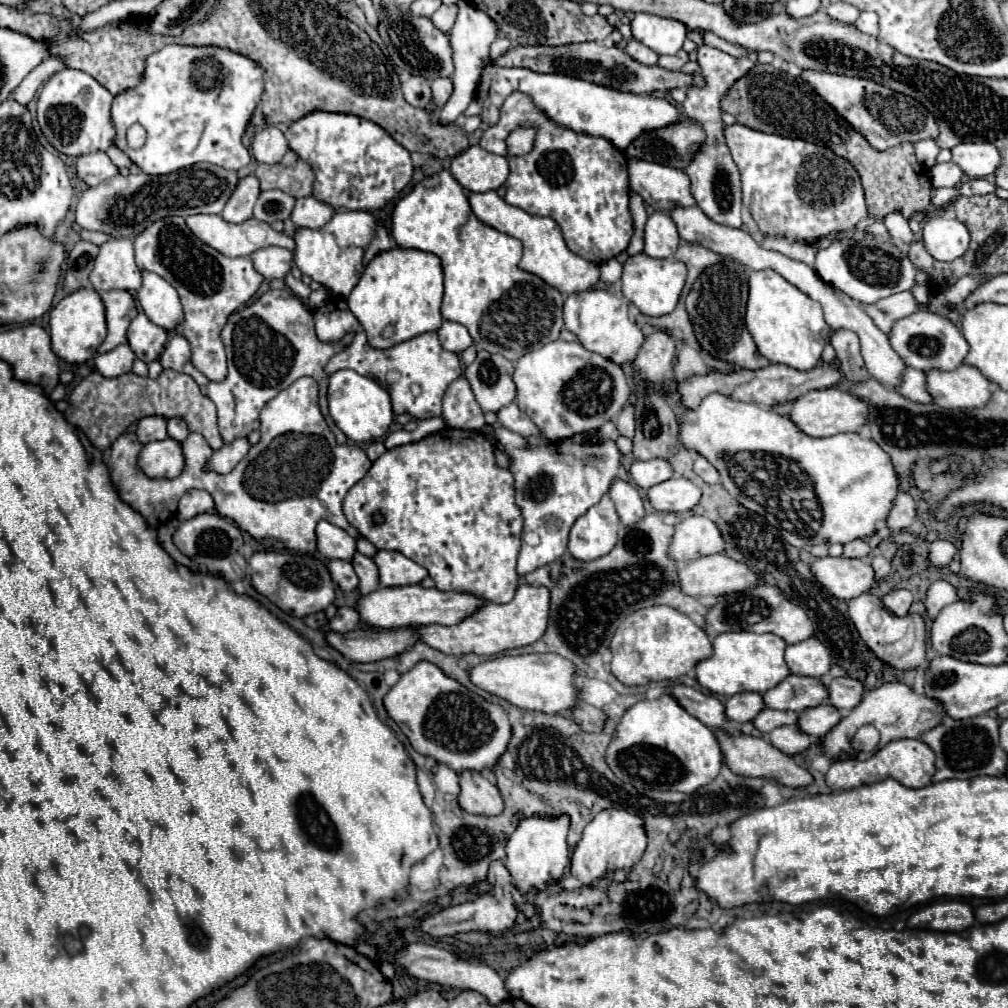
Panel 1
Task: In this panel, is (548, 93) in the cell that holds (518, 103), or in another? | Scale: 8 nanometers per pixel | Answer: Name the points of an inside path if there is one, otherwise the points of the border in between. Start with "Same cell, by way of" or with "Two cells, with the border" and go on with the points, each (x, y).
Two cells, with the border (498, 122), (505, 100), (516, 91), (528, 94), (533, 99), (534, 105), (537, 105), (538, 109), (544, 110), (553, 121)

